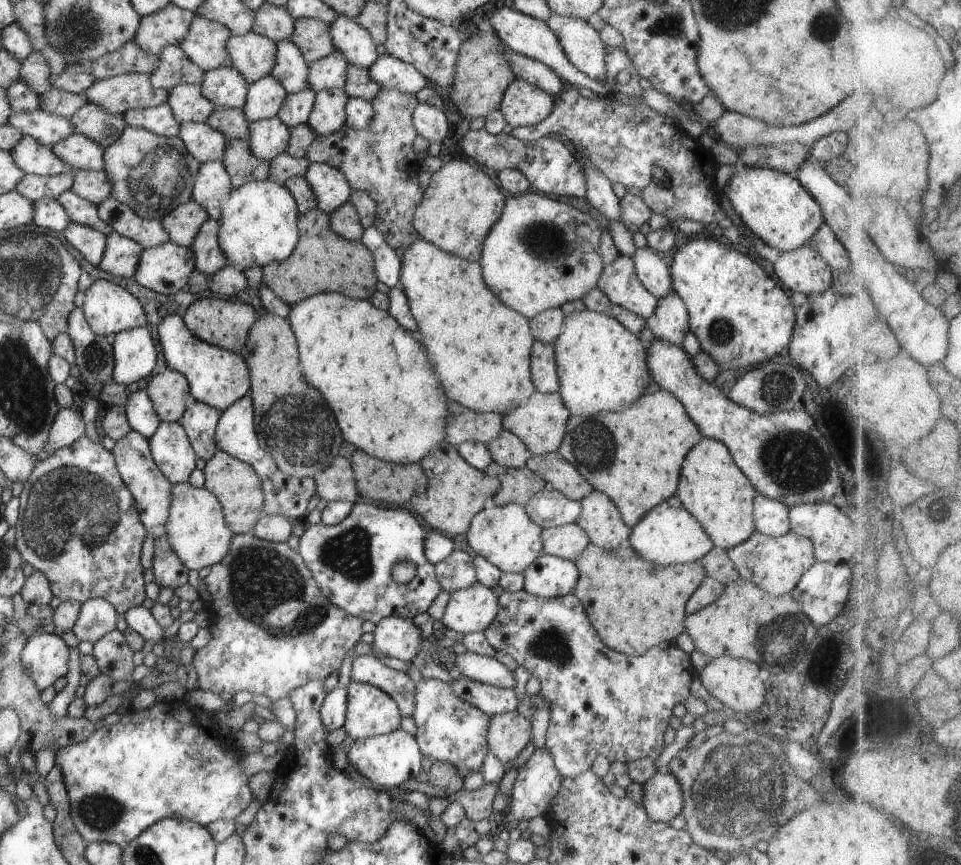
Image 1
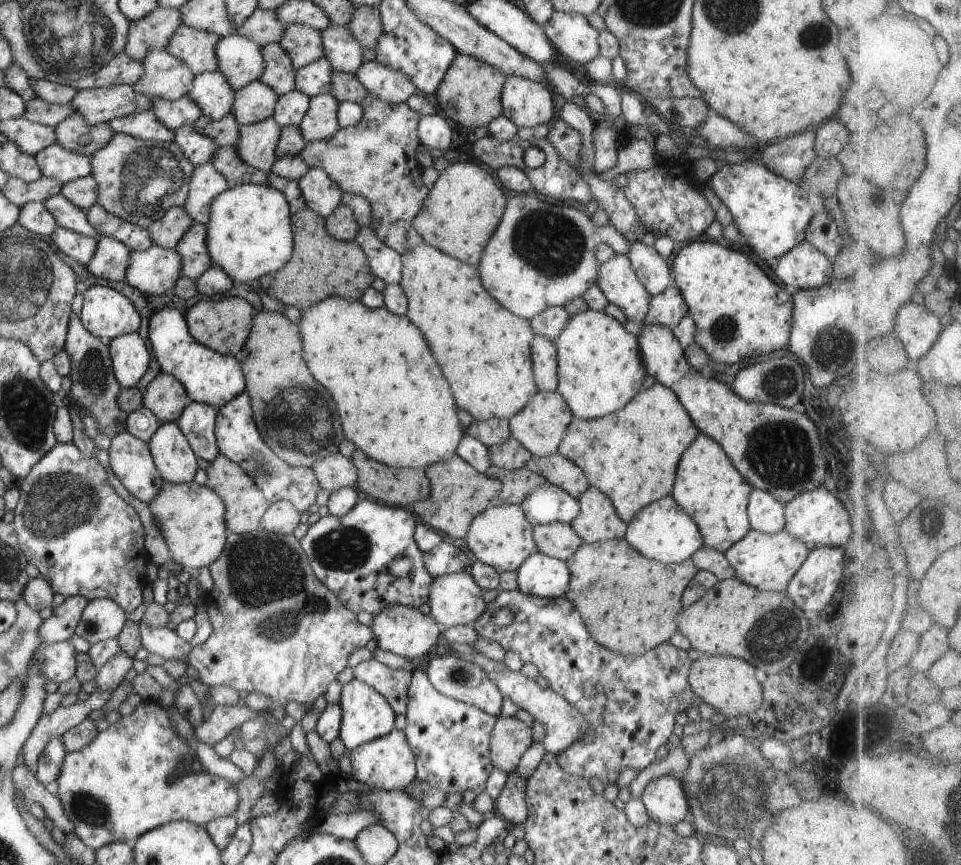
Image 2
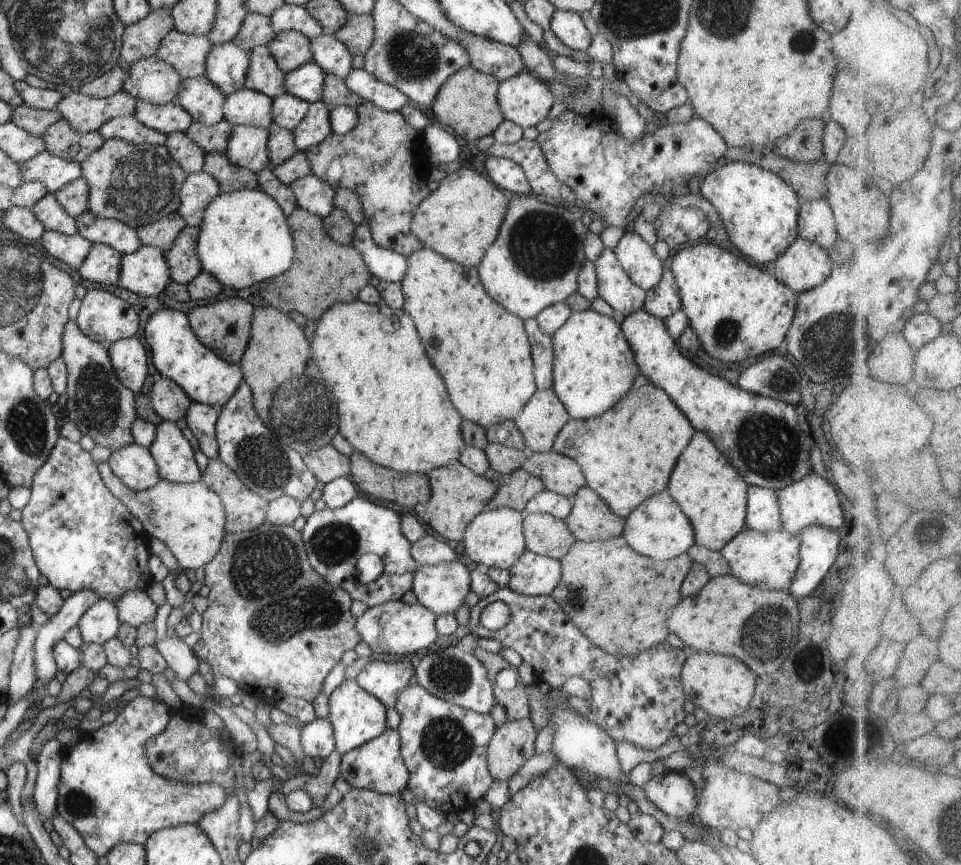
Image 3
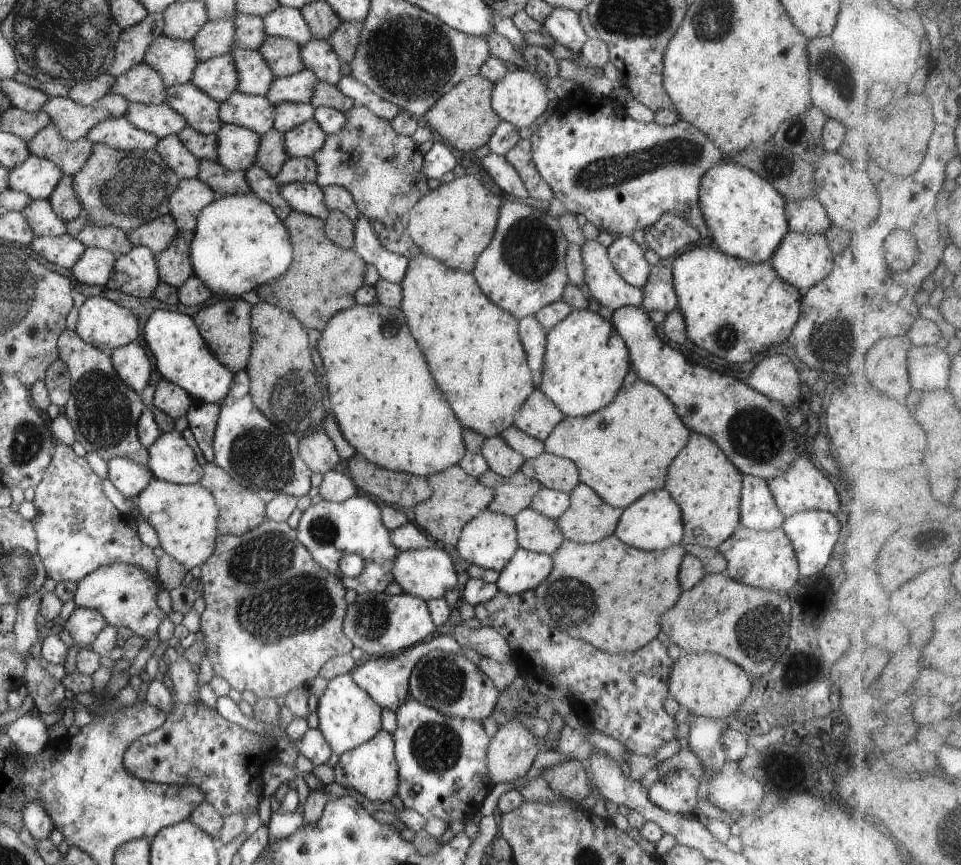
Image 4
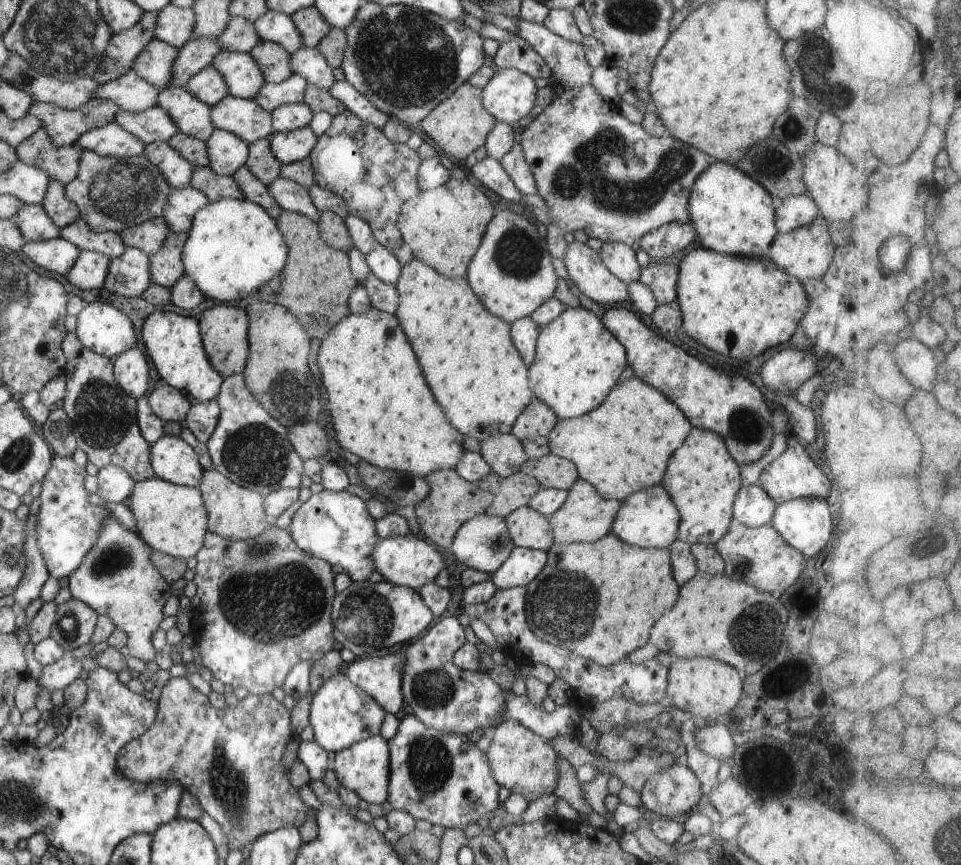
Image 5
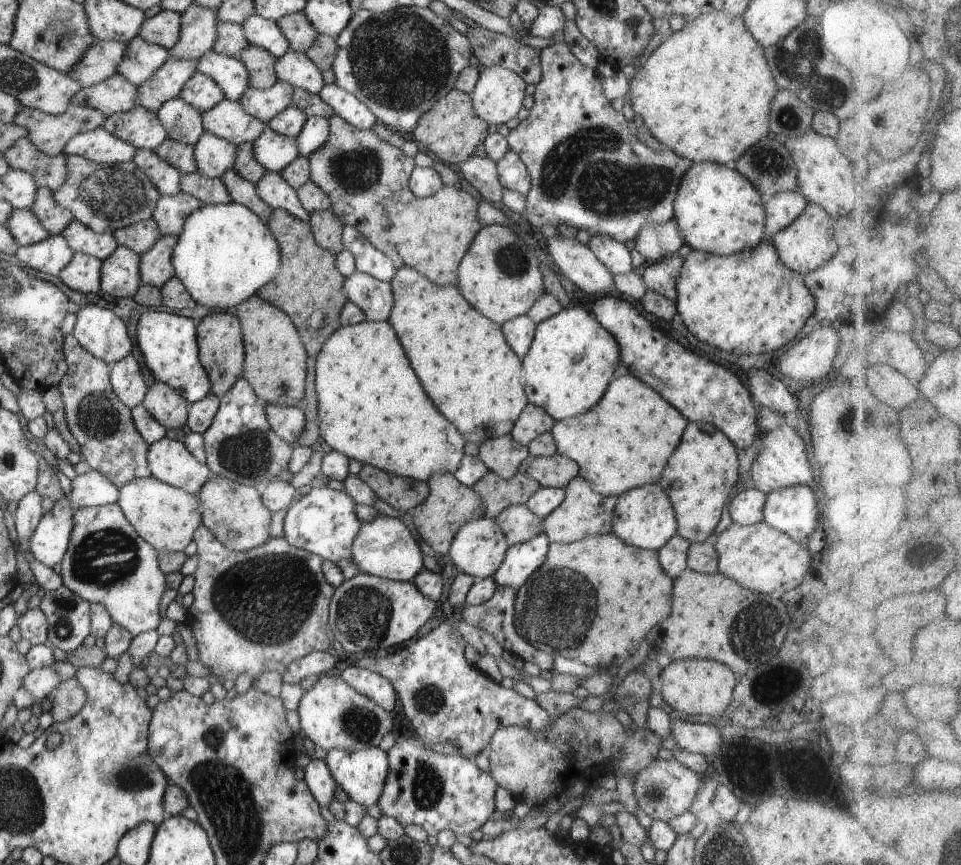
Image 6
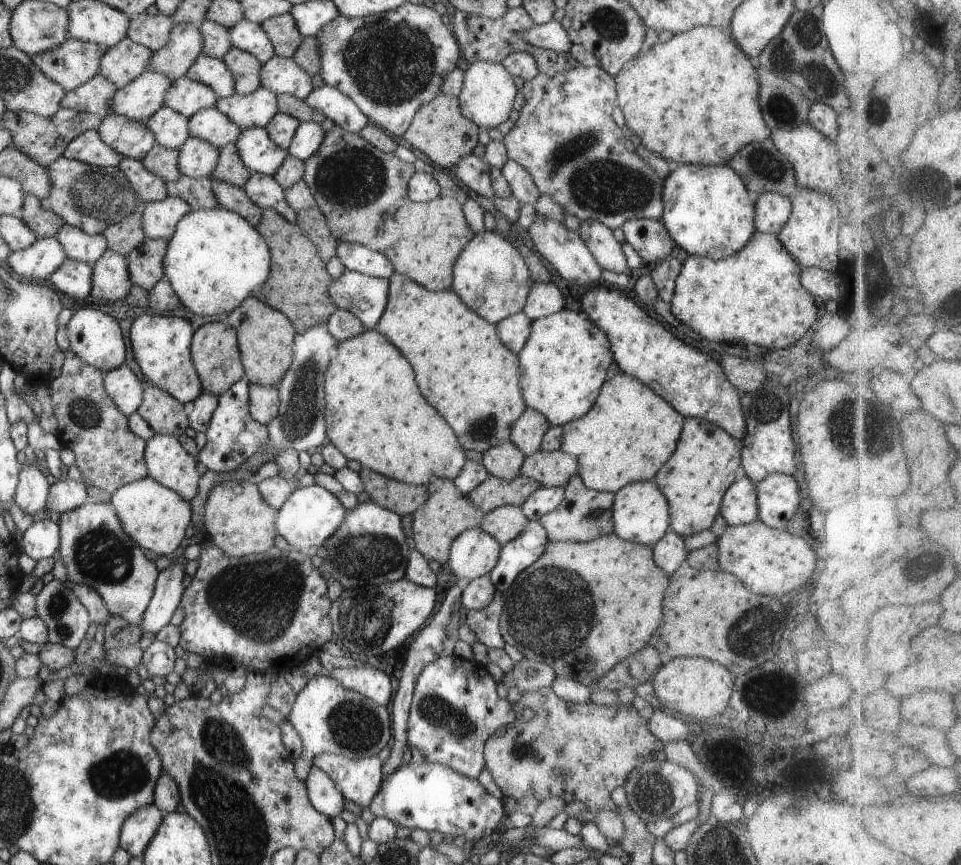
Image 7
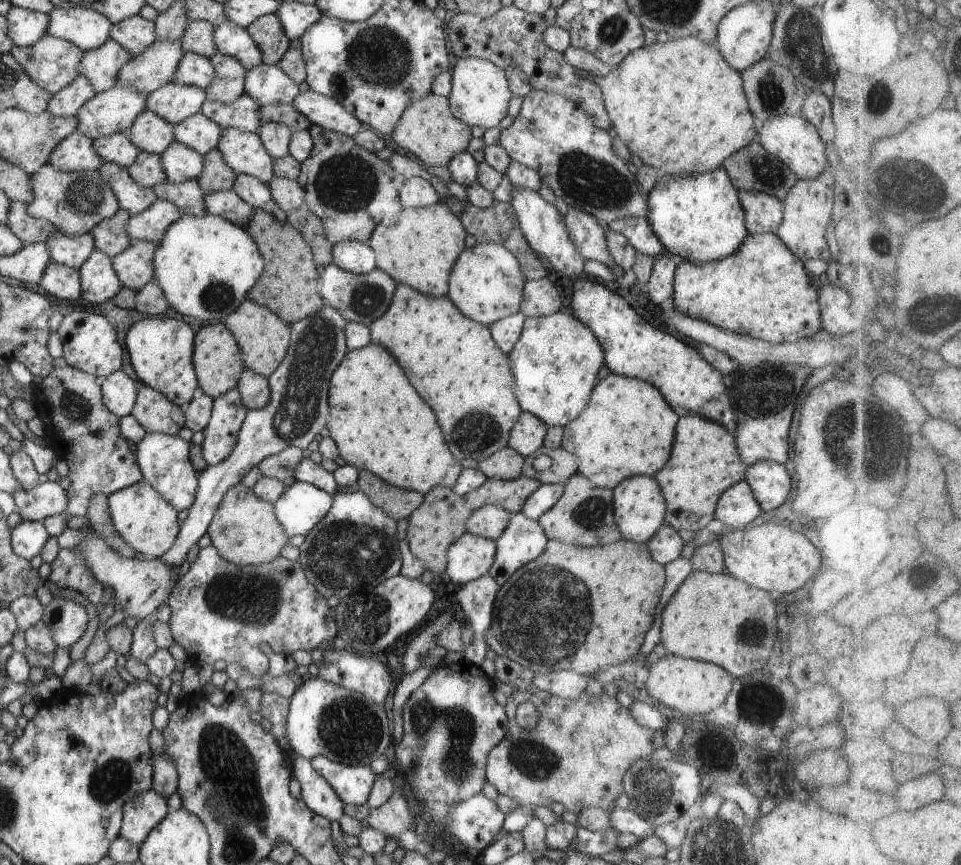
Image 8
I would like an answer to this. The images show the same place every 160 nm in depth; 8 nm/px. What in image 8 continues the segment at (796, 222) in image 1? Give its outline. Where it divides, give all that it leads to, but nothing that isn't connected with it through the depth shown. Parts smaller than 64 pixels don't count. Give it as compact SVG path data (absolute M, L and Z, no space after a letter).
M714 169L701 175L664 175L647 194L647 221L665 251L683 260L706 263L736 252L749 233L739 191L728 173Z

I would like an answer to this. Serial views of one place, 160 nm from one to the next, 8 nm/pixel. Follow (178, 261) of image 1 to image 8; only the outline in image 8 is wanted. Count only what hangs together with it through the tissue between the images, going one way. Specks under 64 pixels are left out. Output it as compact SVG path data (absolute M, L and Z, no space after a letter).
M94 251L78 269L82 300L88 304L102 304L110 301L123 287L112 259L107 254Z

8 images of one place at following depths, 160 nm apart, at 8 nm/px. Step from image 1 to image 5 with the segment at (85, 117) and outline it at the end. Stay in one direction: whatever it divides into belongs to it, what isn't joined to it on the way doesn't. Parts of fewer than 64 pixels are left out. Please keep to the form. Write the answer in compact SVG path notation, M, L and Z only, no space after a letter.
M40 127L19 144L16 152L18 162L31 164L47 172L52 181L60 181L63 185L67 185L76 178L83 150L75 144L57 147L48 133Z

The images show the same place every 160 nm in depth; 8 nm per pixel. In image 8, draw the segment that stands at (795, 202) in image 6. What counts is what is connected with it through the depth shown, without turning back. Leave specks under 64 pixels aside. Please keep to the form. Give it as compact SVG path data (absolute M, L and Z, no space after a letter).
M739 191L750 234L775 233L783 219L784 202L766 193Z

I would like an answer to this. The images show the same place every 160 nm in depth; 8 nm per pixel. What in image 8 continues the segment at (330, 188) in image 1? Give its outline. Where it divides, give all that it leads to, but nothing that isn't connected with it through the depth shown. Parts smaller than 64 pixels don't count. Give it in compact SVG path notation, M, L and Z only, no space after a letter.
M238 175L235 178L232 189L253 209L264 209L277 221L280 221L280 224L287 222L287 214L283 210L280 210L280 207L272 198L269 186L261 180L250 175Z

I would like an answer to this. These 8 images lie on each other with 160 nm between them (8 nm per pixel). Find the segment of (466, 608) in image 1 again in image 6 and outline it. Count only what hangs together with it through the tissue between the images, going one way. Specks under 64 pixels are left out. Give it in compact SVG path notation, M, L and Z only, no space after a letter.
M378 515L377 519L361 524L351 546L351 561L360 573L391 581L412 581L425 568L422 551L404 521Z

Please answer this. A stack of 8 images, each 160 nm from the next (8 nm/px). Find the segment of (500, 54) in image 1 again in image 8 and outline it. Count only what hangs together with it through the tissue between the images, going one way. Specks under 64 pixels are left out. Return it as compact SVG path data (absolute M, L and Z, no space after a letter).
M430 92L424 98L413 101L402 113L391 137L397 147L404 148L414 157L420 158L426 167L446 166L456 154L467 150L471 126L452 116L448 97Z

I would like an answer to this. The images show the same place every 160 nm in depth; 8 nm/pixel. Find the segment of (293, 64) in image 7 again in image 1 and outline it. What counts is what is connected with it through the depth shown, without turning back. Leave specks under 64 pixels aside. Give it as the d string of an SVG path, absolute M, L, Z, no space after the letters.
M340 15L329 25L329 33L335 51L343 54L350 65L369 69L379 57L375 40L355 18Z

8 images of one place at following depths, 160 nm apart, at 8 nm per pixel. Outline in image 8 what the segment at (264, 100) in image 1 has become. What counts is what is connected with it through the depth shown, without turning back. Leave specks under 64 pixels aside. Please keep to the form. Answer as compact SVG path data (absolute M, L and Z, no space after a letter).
M198 112L173 126L174 141L183 144L201 155L217 148L224 129Z

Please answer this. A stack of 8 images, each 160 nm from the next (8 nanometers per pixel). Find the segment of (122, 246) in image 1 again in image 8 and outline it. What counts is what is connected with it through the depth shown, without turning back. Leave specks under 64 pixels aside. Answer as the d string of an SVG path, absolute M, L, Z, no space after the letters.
M52 261L44 271L38 286L42 292L56 296L58 300L78 300L81 293L80 275L78 269Z

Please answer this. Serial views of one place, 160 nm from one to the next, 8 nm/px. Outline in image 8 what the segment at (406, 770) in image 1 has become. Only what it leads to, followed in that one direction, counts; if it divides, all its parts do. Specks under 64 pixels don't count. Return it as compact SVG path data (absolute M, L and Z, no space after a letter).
M318 755L311 761L314 770L323 776L340 800L352 806L367 802L376 774L368 765L345 765Z

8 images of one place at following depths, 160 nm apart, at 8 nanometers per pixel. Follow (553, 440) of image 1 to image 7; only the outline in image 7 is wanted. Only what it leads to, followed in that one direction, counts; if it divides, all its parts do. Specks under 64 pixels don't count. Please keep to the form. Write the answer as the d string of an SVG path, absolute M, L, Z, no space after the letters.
M527 408L512 425L509 439L528 456L541 449L543 436L550 427L541 412Z

